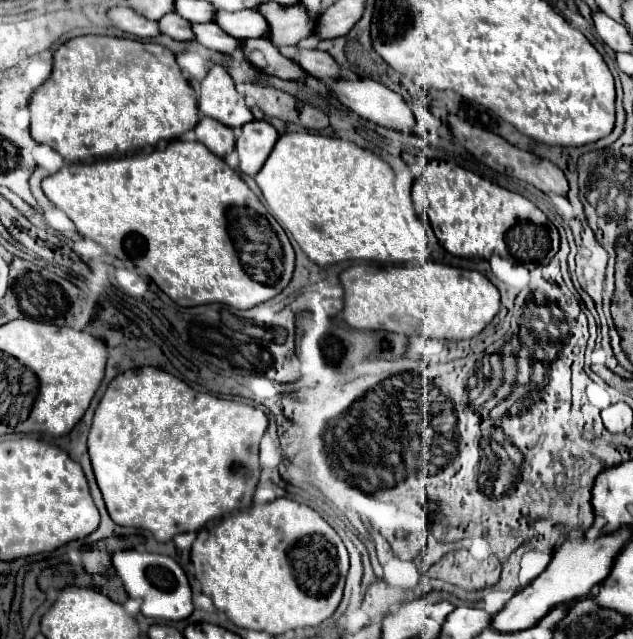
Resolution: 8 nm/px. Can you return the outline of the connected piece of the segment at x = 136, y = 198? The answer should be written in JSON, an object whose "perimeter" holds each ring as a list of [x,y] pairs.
{"perimeter":[[[174,141],[166,149],[153,150],[146,155],[122,156],[120,158],[111,158],[110,160],[98,161],[98,163],[72,163],[64,165],[56,175],[50,175],[42,181],[42,189],[46,197],[62,209],[76,225],[78,233],[82,237],[88,237],[102,245],[110,255],[130,261],[134,267],[142,269],[172,301],[176,301],[180,307],[194,307],[194,305],[206,305],[206,303],[222,303],[234,309],[252,309],[272,297],[276,297],[292,279],[294,273],[294,249],[284,233],[284,229],[278,225],[278,221],[266,213],[266,207],[262,201],[250,191],[250,187],[238,177],[236,171],[232,171],[224,159],[216,157],[206,149],[206,145],[198,141]]]}

